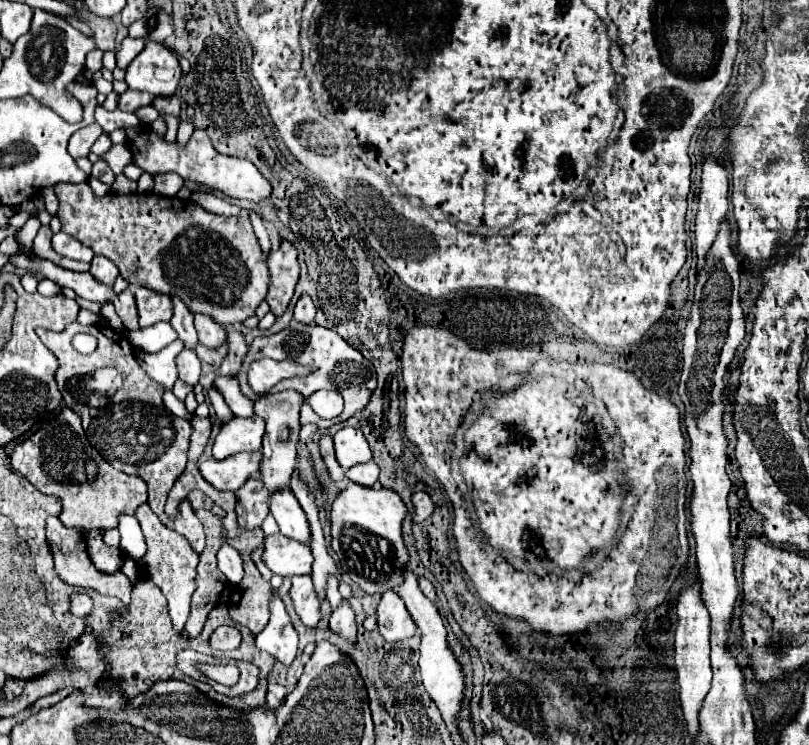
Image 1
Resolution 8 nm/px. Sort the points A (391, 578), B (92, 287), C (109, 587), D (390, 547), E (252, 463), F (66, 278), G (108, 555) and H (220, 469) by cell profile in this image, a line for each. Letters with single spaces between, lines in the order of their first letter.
A D
B F
C
E H
G

